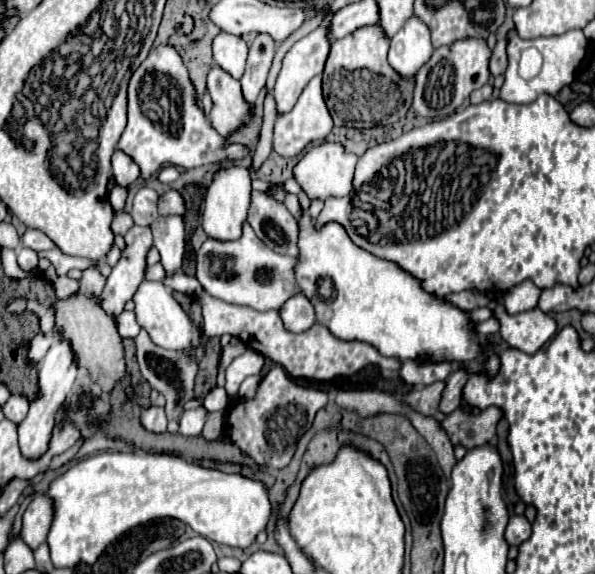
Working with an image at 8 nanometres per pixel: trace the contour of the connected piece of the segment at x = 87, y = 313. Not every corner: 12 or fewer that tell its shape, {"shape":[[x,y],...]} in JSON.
{"shape":[[71,295],[57,325],[77,363],[109,393],[125,375],[115,319]]}

